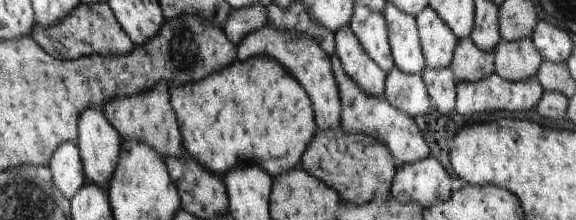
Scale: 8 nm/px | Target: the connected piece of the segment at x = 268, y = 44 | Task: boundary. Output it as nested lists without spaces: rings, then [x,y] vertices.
[[[267,25],[261,30],[255,30],[255,33],[247,34],[243,42],[239,42],[237,59],[239,62],[257,56],[273,56],[295,80],[299,81],[303,90],[310,96],[311,104],[315,108],[315,120],[317,121],[318,132],[323,130],[333,130],[340,127],[341,102],[339,90],[336,87],[336,81],[333,77],[330,59],[323,48],[309,36],[301,36],[297,32],[283,32],[275,30]]]

